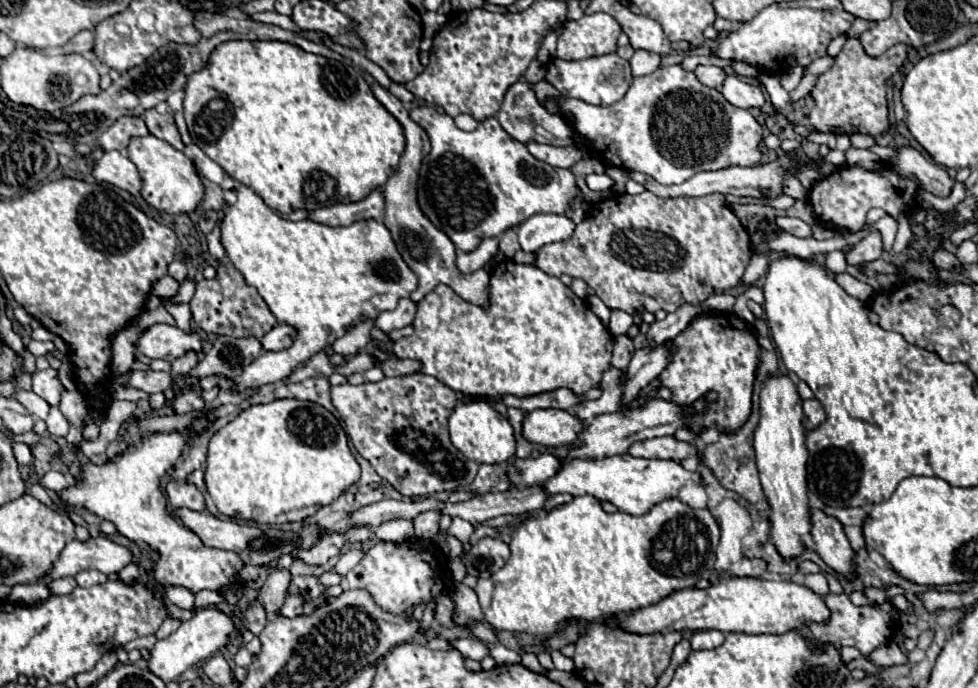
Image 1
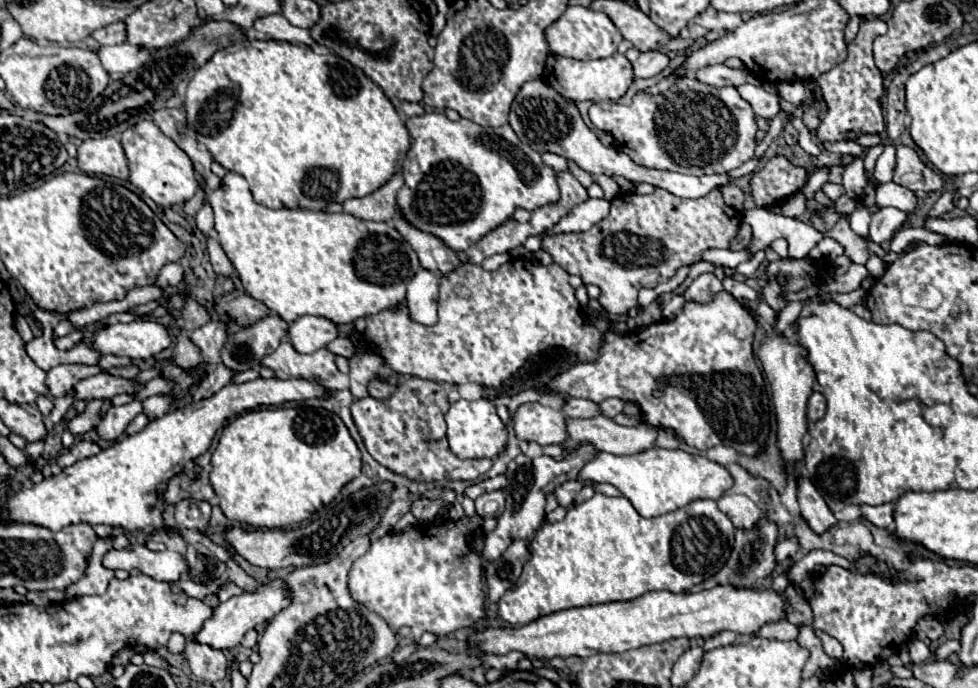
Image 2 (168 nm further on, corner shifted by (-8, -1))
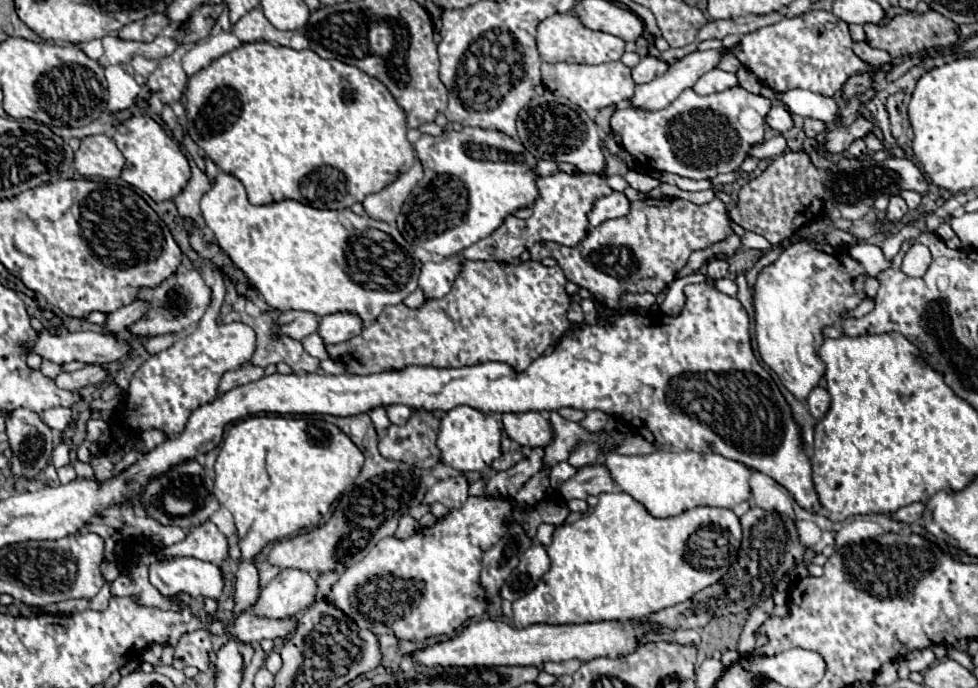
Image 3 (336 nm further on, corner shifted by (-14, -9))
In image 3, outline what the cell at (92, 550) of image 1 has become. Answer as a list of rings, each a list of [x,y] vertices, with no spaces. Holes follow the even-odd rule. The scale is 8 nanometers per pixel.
[[[174,557],[150,565],[150,583],[162,595],[192,595],[218,599],[224,589],[224,573],[218,565],[194,557]]]

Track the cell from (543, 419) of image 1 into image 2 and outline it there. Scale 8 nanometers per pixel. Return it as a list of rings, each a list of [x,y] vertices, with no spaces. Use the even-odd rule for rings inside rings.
[[[526,403],[514,415],[514,431],[518,439],[536,441],[540,445],[562,445],[568,441],[566,415],[540,403]]]

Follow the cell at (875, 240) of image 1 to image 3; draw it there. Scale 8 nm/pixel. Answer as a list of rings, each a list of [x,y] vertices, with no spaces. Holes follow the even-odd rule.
[[[892,197],[890,205],[888,205],[888,211],[886,211],[886,219],[896,221],[896,219],[902,219],[906,213],[908,213],[906,201],[902,197]]]

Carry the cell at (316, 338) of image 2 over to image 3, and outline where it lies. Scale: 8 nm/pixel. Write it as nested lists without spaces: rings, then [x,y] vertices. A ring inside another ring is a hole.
[[[342,311],[342,315],[324,315],[320,319],[320,337],[324,343],[342,343],[360,335],[364,329],[362,319],[350,311]]]

